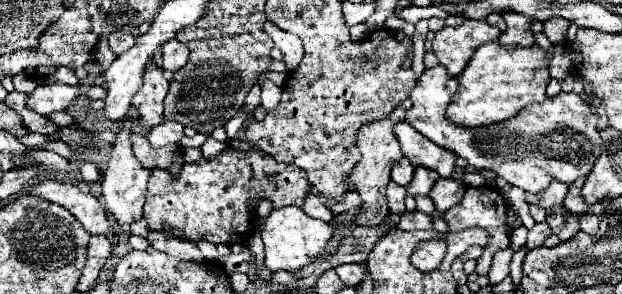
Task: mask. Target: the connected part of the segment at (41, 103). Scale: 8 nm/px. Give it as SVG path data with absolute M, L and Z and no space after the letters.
M48 83L40 85L32 91L28 99L28 107L40 115L50 115L56 111L64 111L72 105L72 101L80 95L80 85L64 85L64 83Z

